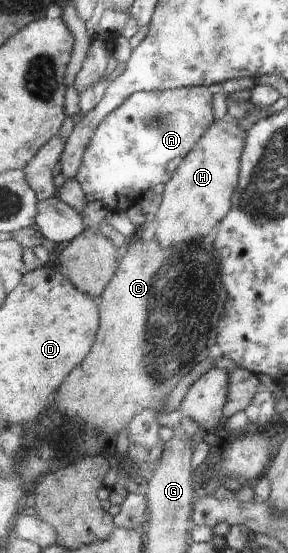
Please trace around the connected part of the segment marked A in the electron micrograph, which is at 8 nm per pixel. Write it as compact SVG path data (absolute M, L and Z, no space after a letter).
M185 87L168 91L139 91L127 99L121 108L112 112L97 129L91 141L77 180L83 184L88 199L104 202L111 212L124 212L139 202L144 202L145 192L167 184L188 159L189 153L217 122L213 100L215 94L208 87Z

